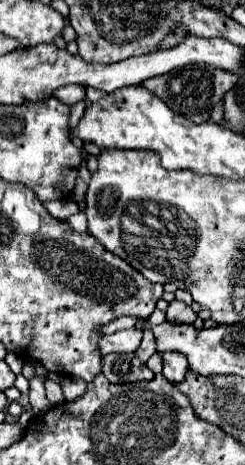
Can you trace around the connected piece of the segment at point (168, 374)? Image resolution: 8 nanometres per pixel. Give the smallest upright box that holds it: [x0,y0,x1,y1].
[162,353,188,383]

